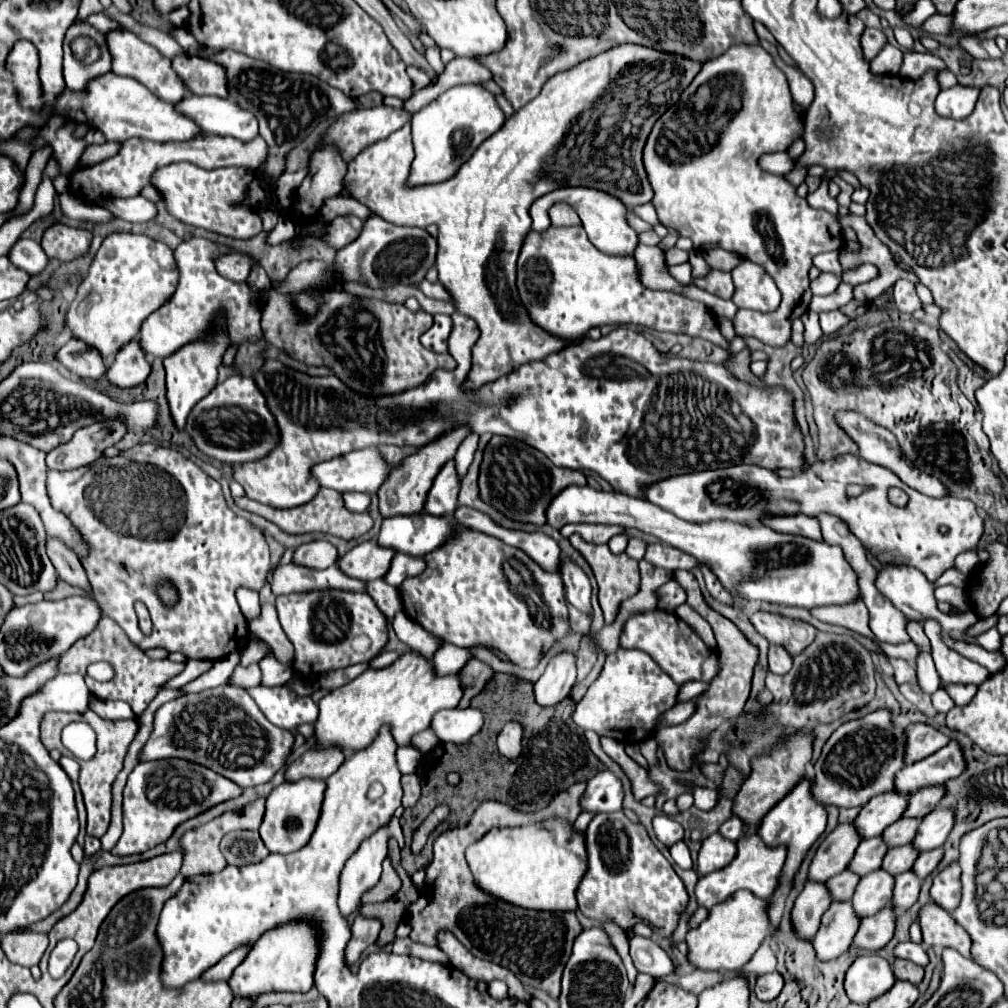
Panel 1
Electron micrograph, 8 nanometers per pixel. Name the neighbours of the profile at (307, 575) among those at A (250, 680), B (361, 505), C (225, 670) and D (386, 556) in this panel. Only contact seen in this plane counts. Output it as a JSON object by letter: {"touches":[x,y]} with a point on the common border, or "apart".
{"A":"apart","B":"apart","C":"apart","D":{"touches":[347,574]}}

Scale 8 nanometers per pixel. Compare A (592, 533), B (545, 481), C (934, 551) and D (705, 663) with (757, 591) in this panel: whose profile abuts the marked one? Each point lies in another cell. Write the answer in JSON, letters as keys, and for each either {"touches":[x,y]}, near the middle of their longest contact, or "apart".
{"A":{"touches":[593,523]},"B":{"touches":[558,494]},"C":{"touches":[700,522]},"D":"apart"}

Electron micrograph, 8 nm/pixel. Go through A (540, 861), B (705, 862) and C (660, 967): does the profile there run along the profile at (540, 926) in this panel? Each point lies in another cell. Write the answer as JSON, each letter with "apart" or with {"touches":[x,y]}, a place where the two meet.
{"A":{"touches":[504,900]},"B":"apart","C":"apart"}

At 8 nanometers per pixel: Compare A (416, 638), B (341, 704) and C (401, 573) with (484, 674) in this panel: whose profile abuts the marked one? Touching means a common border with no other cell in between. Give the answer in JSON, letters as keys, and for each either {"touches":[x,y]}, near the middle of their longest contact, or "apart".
{"A":"apart","B":{"touches":[461,688]},"C":"apart"}

